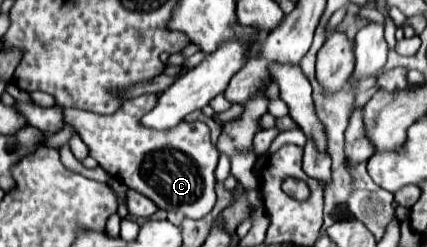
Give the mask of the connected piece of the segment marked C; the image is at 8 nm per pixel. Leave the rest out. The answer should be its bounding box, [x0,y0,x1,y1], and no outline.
[63,95,219,219]

